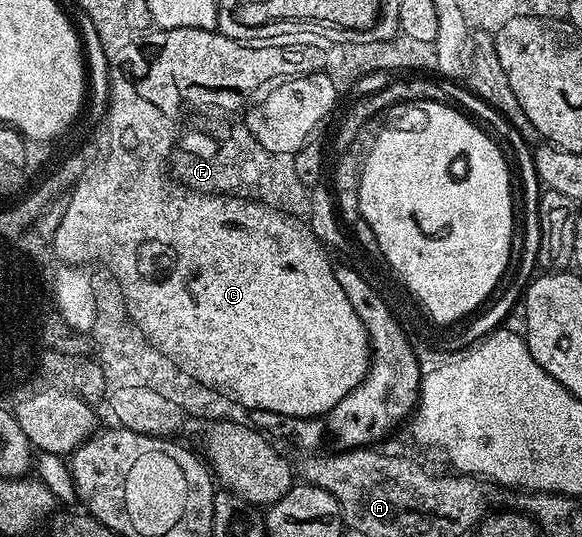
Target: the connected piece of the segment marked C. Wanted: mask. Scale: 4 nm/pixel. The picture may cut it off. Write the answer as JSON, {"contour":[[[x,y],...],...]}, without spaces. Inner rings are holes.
{"contour":[[[163,27],[148,30],[144,37],[129,38],[129,47],[117,55],[117,63],[109,68],[108,109],[111,113],[107,126],[109,131],[113,131],[113,155],[109,155],[109,163],[105,163],[105,167],[101,167],[93,179],[85,179],[85,183],[81,183],[81,191],[77,191],[77,199],[72,199],[69,215],[63,216],[61,231],[57,231],[57,251],[71,260],[85,259],[85,255],[101,255],[101,259],[105,259],[105,263],[117,271],[121,287],[125,287],[125,295],[129,295],[129,311],[133,311],[133,319],[145,327],[145,335],[149,335],[149,339],[153,339],[153,343],[157,343],[157,347],[161,347],[169,359],[173,343],[181,355],[189,355],[195,361],[197,373],[205,375],[207,381],[213,377],[213,383],[229,383],[229,391],[239,391],[241,405],[248,405],[258,412],[285,414],[292,420],[325,417],[336,403],[343,401],[343,397],[355,389],[355,385],[365,380],[371,354],[367,329],[363,329],[363,321],[359,321],[355,309],[351,309],[351,301],[347,301],[347,293],[343,293],[339,286],[333,272],[335,263],[329,260],[330,252],[326,245],[317,239],[313,231],[305,231],[301,223],[293,223],[293,219],[285,219],[285,215],[273,215],[273,211],[265,211],[265,207],[253,207],[253,203],[237,203],[237,199],[201,199],[201,195],[189,195],[189,191],[173,187],[173,183],[165,179],[165,171],[161,171],[161,155],[165,155],[165,147],[169,147],[169,135],[173,135],[169,111],[173,111],[177,95],[185,95],[185,99],[217,99],[221,107],[237,113],[246,106],[245,98],[248,95],[256,96],[266,85],[292,79],[296,71],[310,71],[311,65],[318,64],[319,53],[311,53],[311,49],[305,46],[289,47],[282,42],[277,47],[249,47],[248,42],[242,41],[237,47],[229,47],[234,36],[229,33],[220,35],[219,32],[210,29],[203,39],[203,27],[199,27],[197,37],[195,27]],[[125,135],[137,135],[137,139],[129,139],[129,143],[125,143]],[[133,147],[141,147],[141,155],[137,155],[137,159],[133,159]]]}

